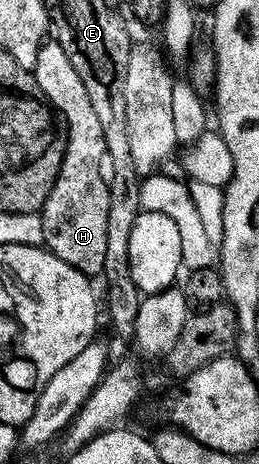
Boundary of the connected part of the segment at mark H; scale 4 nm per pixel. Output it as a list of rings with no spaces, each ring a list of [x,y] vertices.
[[[46,41],[38,48],[32,77],[38,82],[40,89],[44,89],[44,93],[50,98],[51,107],[64,120],[66,128],[64,161],[60,165],[56,185],[52,185],[52,193],[48,193],[48,201],[44,201],[40,212],[42,243],[47,251],[60,257],[60,261],[68,261],[68,265],[72,265],[80,273],[88,277],[101,276],[104,257],[108,253],[110,200],[110,185],[107,176],[102,176],[106,159],[104,129],[96,117],[96,109],[92,107],[88,89],[84,87],[80,73],[72,69],[68,53],[64,53],[58,42]]]

